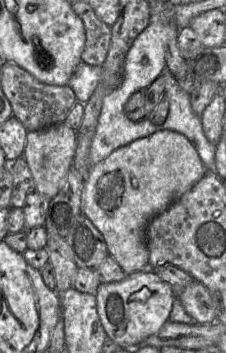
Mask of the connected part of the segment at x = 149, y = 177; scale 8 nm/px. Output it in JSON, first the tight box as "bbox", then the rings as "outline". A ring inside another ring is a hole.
{"bbox":[82,130,206,276],"outline":[[[160,130],[150,136],[137,139],[114,150],[105,159],[92,165],[84,181],[82,213],[102,233],[109,255],[116,260],[127,276],[149,269],[146,229],[151,219],[167,210],[188,192],[206,171],[194,145],[184,135],[172,130]]]}

